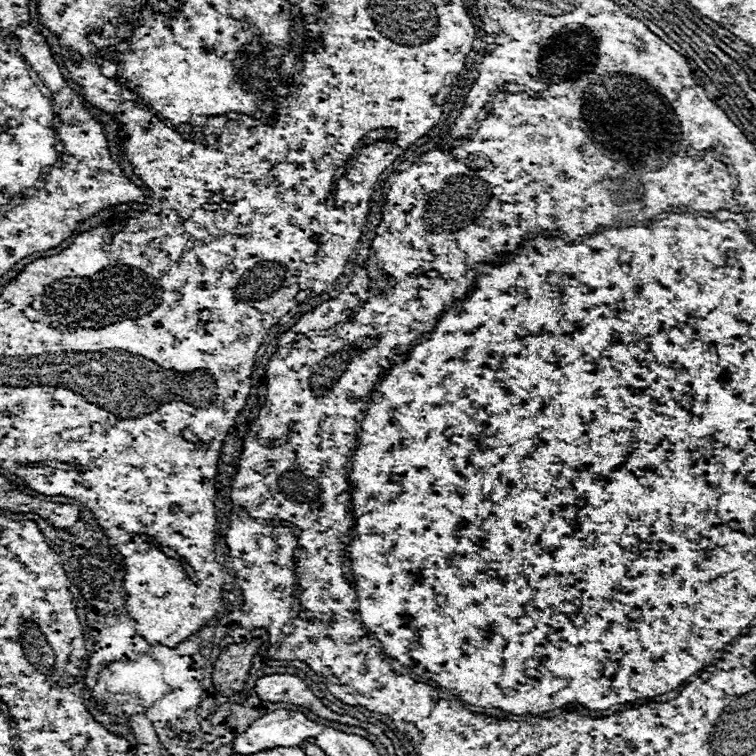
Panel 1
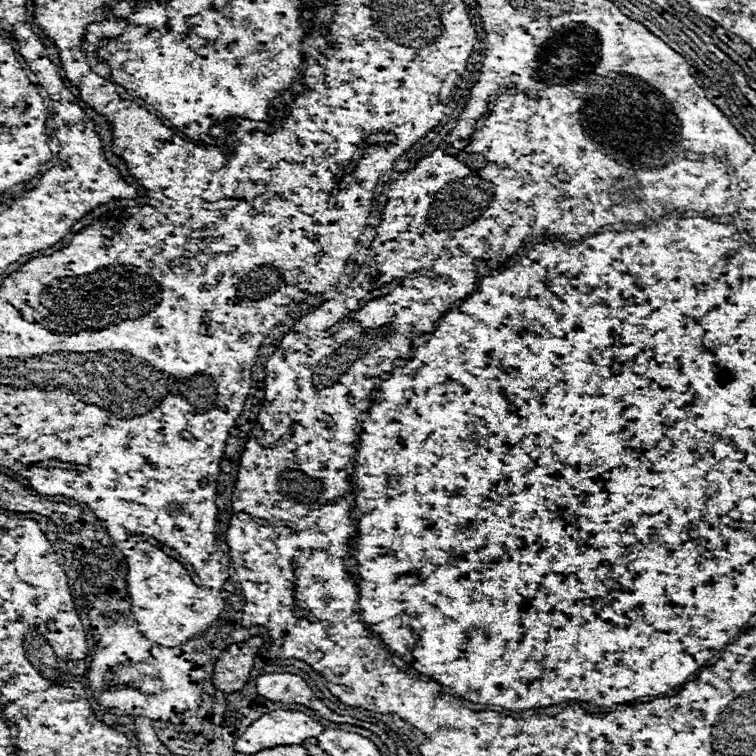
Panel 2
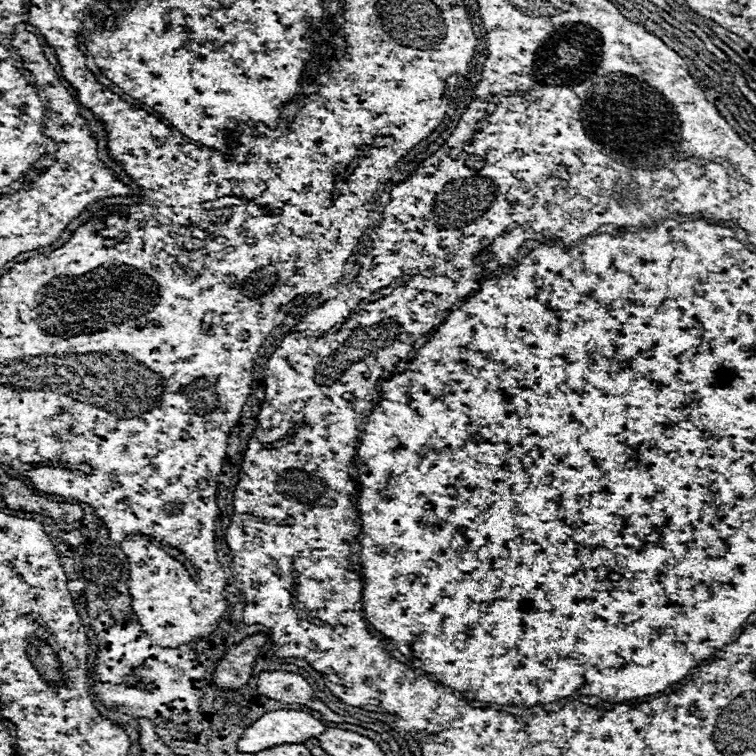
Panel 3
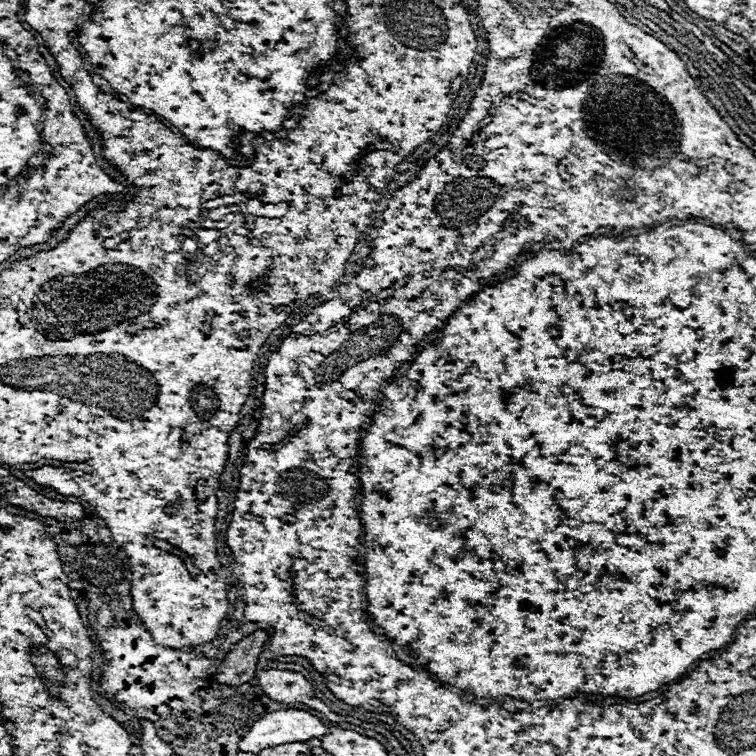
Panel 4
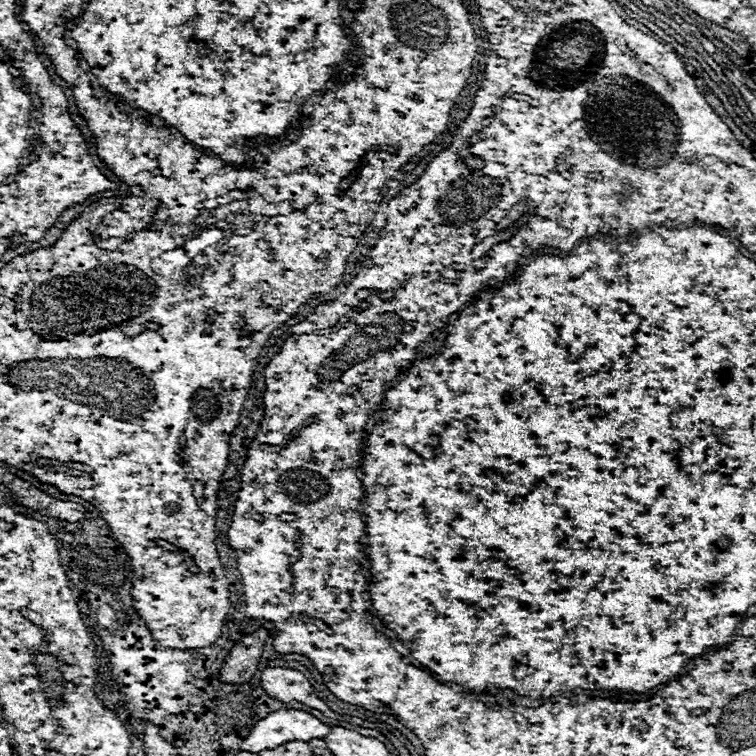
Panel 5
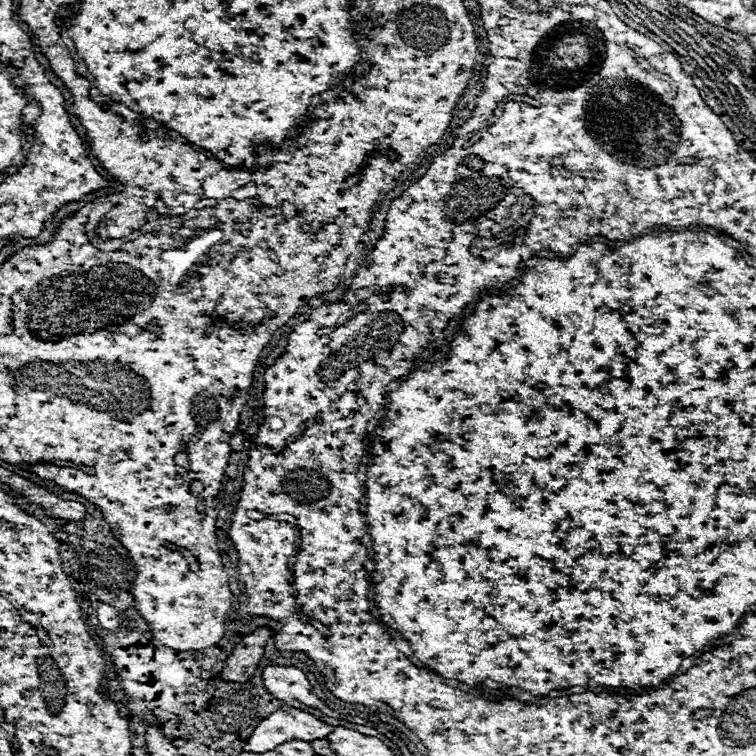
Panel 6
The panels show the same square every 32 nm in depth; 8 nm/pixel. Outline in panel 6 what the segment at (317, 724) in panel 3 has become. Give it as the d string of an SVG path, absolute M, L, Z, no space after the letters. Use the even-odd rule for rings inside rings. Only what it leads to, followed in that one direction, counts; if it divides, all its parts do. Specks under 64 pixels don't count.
M286 708L286 710L276 710L270 714L266 720L262 720L254 734L244 742L246 752L268 752L272 750L272 744L284 744L290 740L324 740L334 726L324 724L316 716L298 710L298 708Z

